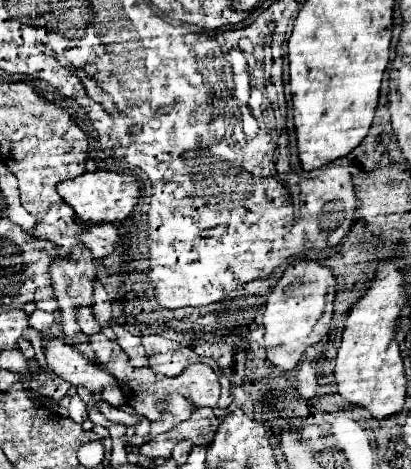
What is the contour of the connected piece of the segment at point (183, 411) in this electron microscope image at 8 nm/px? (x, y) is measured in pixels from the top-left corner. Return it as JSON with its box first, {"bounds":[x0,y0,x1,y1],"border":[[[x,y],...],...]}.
{"bounds":[131,393,195,447],"border":[[[171,393],[163,397],[161,403],[161,413],[163,420],[151,423],[151,429],[147,437],[133,437],[131,439],[131,447],[141,447],[143,443],[154,439],[157,435],[169,431],[177,424],[188,420],[195,407],[191,405],[191,401],[179,393]]]}

